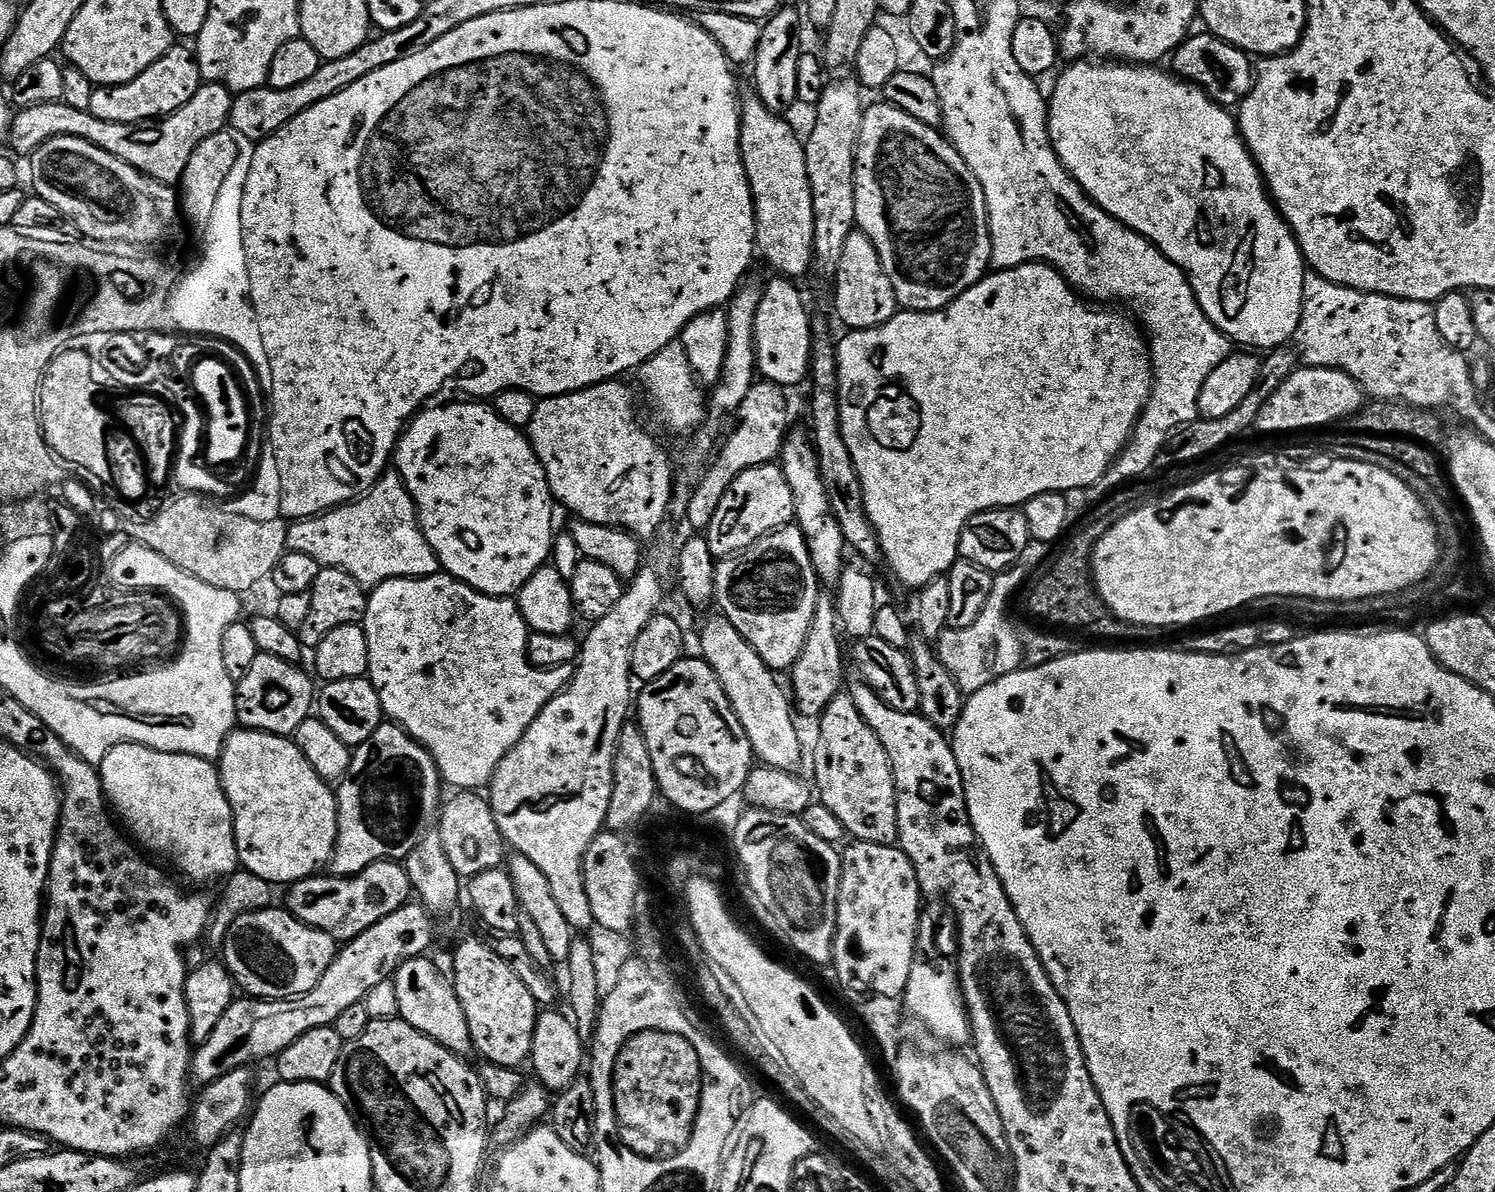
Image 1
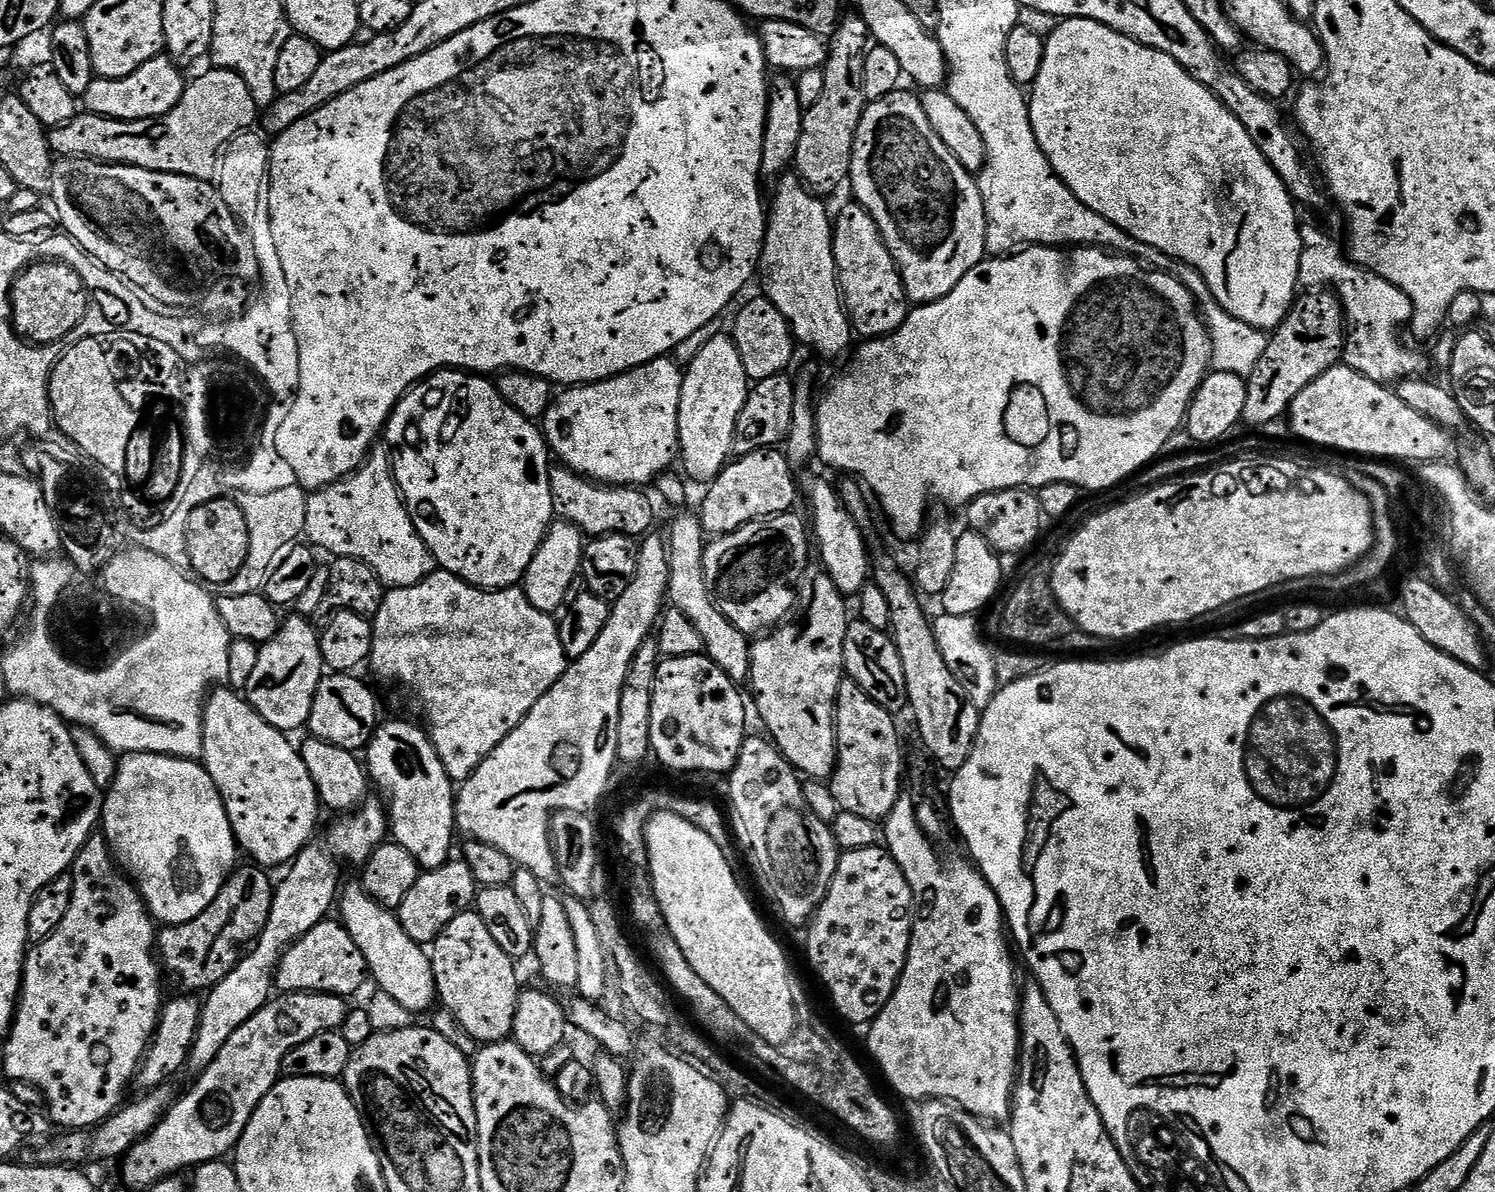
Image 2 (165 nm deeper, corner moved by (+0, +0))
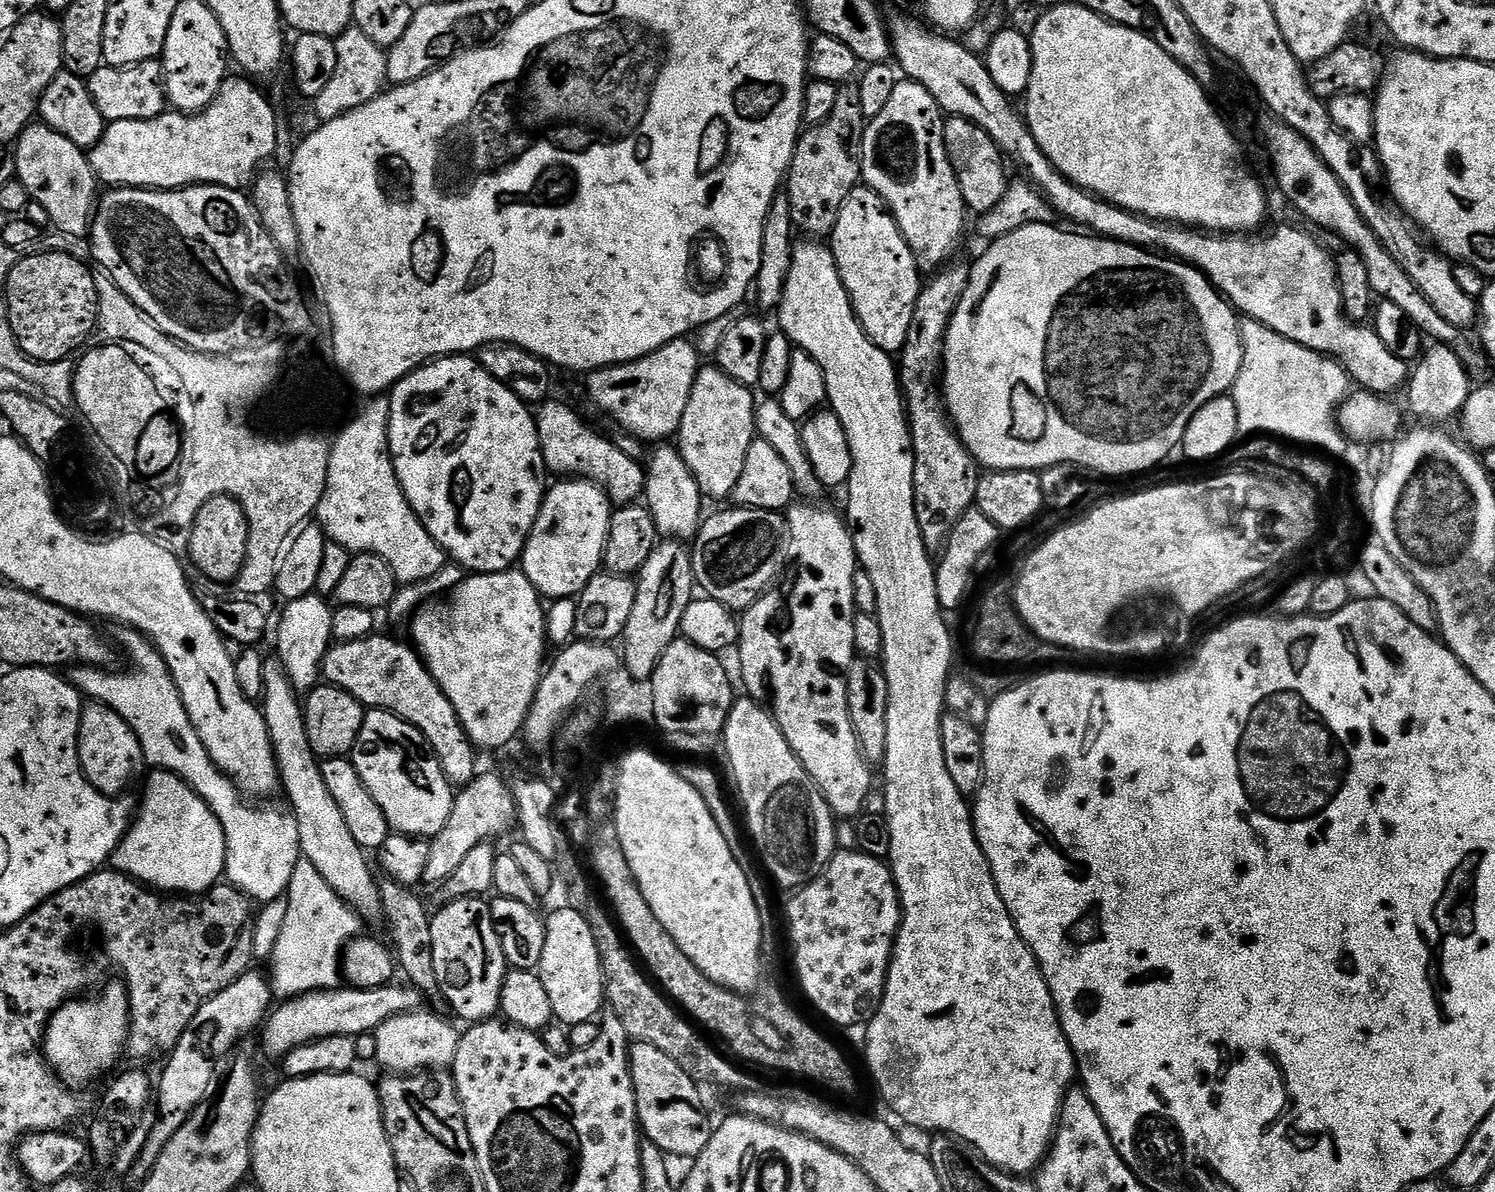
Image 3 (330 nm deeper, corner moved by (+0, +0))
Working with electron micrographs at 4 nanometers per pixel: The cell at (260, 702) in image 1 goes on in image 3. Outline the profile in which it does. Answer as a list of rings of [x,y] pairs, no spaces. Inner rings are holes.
[[[319,594],[303,596],[289,600],[283,605],[284,613],[280,616],[280,625],[275,625],[276,652],[278,663],[287,674],[288,680],[297,693],[307,694],[317,687],[322,676],[324,655],[332,647],[332,613],[333,605]]]

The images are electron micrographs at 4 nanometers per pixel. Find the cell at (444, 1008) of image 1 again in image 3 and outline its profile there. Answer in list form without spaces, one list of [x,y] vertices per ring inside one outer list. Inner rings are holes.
[[[275,659],[264,662],[264,690],[262,711],[270,734],[272,749],[276,755],[276,769],[280,771],[280,788],[288,795],[292,817],[298,822],[298,838],[302,856],[314,864],[318,873],[329,883],[338,898],[355,908],[361,921],[381,919],[380,885],[378,876],[368,865],[366,849],[354,842],[342,813],[334,803],[334,794],[322,778],[321,761],[306,738],[304,710],[298,693],[288,680],[283,668]]]

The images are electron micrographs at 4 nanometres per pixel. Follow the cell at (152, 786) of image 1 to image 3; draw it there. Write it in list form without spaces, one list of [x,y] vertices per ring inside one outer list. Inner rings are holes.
[[[152,770],[149,773],[134,819],[128,825],[120,844],[112,852],[111,867],[161,894],[179,894],[184,898],[207,894],[221,883],[225,875],[226,834],[222,830],[222,822],[218,822],[214,810],[210,810],[208,803],[185,780],[178,778],[173,772],[163,770]]]

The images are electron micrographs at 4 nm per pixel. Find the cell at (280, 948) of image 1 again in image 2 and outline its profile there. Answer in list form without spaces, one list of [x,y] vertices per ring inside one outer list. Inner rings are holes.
[[[329,918],[323,920],[314,930],[288,945],[280,964],[276,968],[275,987],[281,993],[322,992],[333,996],[352,998],[352,995],[369,979],[370,973],[362,950],[354,946],[354,938],[343,923]]]

